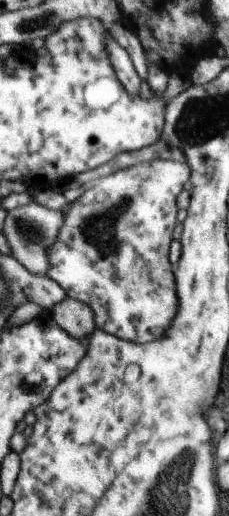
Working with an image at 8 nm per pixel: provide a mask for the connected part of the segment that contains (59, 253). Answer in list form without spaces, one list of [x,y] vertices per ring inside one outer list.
[[[156,159],[148,162],[138,163],[131,167],[116,171],[116,173],[100,179],[94,186],[86,188],[84,193],[74,202],[74,204],[64,212],[64,224],[60,227],[59,237],[56,237],[56,244],[52,245],[48,252],[48,261],[51,261],[48,272],[45,274],[53,281],[56,281],[68,298],[76,299],[81,303],[86,303],[92,311],[96,321],[97,330],[114,335],[124,341],[132,343],[150,343],[154,339],[160,339],[164,329],[170,327],[172,317],[176,315],[176,305],[180,303],[178,289],[174,289],[174,273],[169,261],[169,250],[172,244],[172,233],[176,227],[176,197],[184,189],[184,183],[190,180],[190,169],[186,162],[168,159]]]

